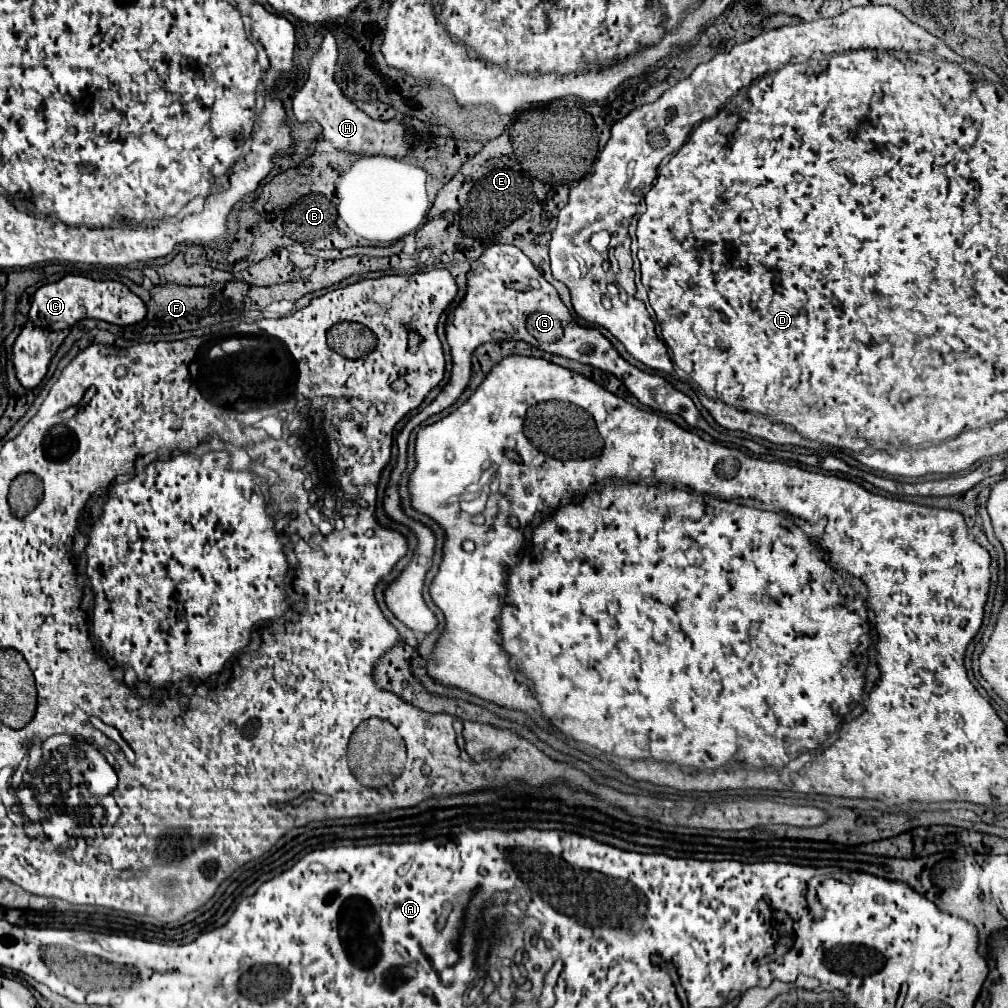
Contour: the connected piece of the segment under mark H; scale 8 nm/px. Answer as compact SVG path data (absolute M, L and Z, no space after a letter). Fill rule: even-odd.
M325 34L321 42L321 50L311 60L309 78L303 84L303 88L297 92L297 96L293 98L293 112L297 120L299 122L317 120L323 126L323 136L337 150L351 152L351 154L383 154L383 156L403 158L413 148L413 142L407 136L409 126L403 124L401 120L387 120L387 122L373 120L365 112L361 112L355 104L351 104L333 80L335 62L337 62L335 38L331 34Z

